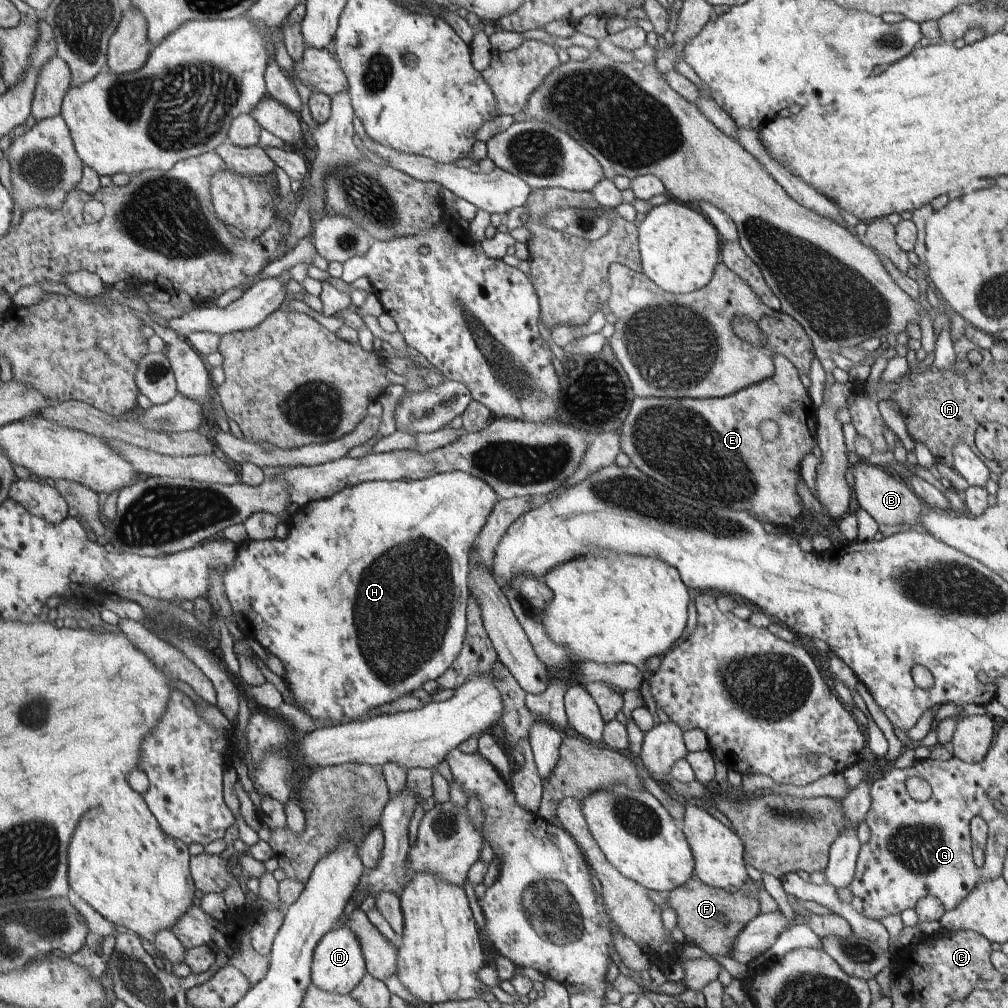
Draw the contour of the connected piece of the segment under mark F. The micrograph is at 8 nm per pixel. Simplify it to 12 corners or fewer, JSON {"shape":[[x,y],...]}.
{"shape":[[696,874],[668,892],[686,943],[731,956],[760,912],[744,890]]}

